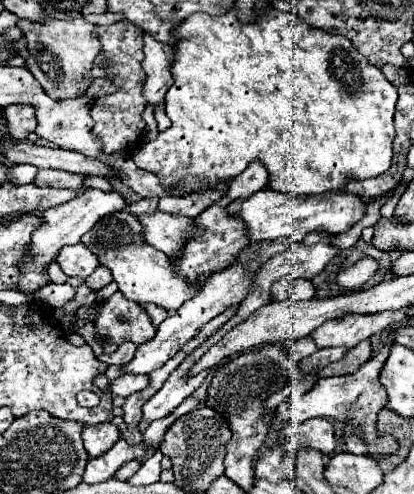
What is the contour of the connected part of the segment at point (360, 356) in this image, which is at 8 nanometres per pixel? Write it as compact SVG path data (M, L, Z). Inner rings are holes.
M359 343L357 347L353 347L345 359L337 361L337 363L329 363L327 367L317 371L317 377L335 377L335 375L349 375L355 373L367 359L371 357L371 343Z

